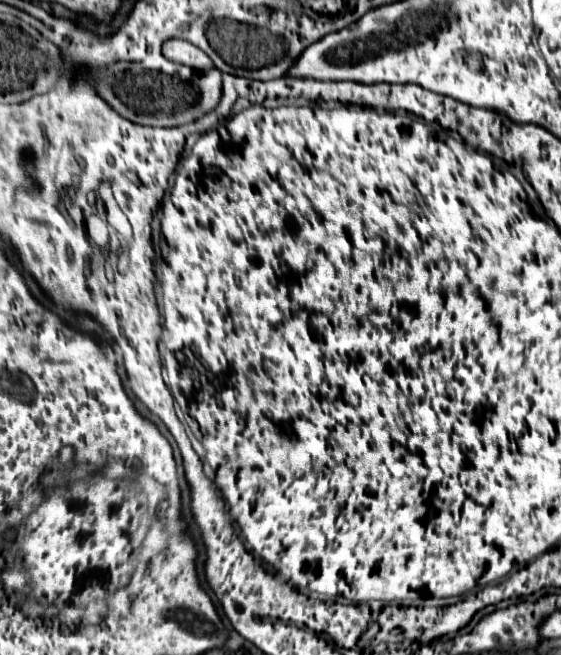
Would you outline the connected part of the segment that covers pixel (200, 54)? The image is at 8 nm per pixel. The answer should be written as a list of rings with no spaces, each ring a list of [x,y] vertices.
[[[167,40],[162,45],[162,54],[167,59],[190,69],[212,69],[214,63],[201,49],[186,40]]]

